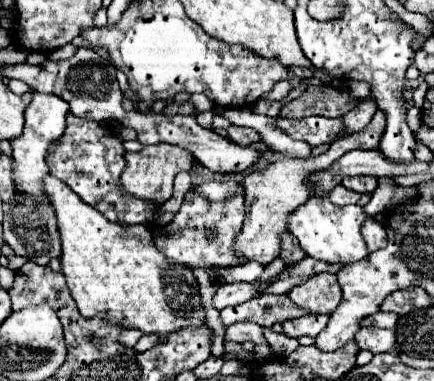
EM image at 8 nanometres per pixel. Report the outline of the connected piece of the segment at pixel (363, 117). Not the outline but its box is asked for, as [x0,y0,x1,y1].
[341,98,375,136]

